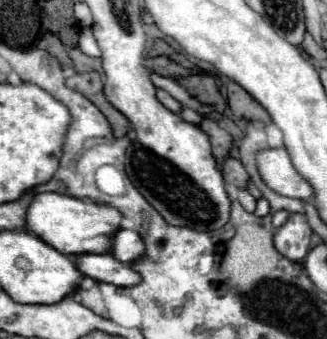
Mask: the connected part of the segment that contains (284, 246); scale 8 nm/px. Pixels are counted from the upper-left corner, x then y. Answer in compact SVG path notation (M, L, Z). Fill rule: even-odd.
M289 213L287 221L275 231L275 247L291 261L307 255L311 243L311 227L305 213Z

